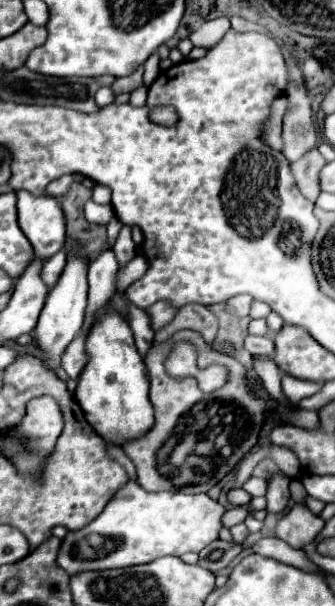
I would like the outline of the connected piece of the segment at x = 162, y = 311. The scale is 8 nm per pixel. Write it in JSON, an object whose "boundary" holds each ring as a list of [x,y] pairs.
{"boundary":[[[156,302],[148,310],[144,310],[150,316],[150,326],[154,332],[162,330],[166,324],[170,324],[178,312],[176,306],[168,306],[168,302]]]}

